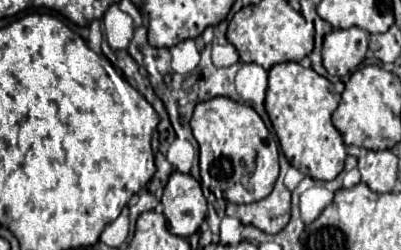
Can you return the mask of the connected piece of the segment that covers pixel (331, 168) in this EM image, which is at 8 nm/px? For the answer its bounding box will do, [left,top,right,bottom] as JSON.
[265,61,347,181]

